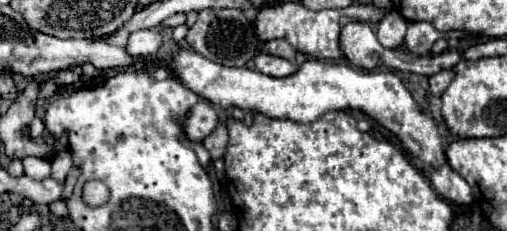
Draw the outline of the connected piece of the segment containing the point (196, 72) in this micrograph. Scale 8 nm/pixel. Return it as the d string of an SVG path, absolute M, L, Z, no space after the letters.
M182 49L172 57L168 69L160 67L152 71L152 79L162 81L166 77L178 77L184 87L194 91L198 97L212 101L218 107L240 107L244 111L258 111L276 119L292 119L298 123L310 123L328 111L358 109L386 129L390 129L404 147L422 159L426 165L440 165L446 161L444 147L436 123L430 115L422 113L410 91L392 71L362 71L356 67L330 61L308 59L296 73L288 77L268 77L248 67L226 67L208 61L192 49Z

